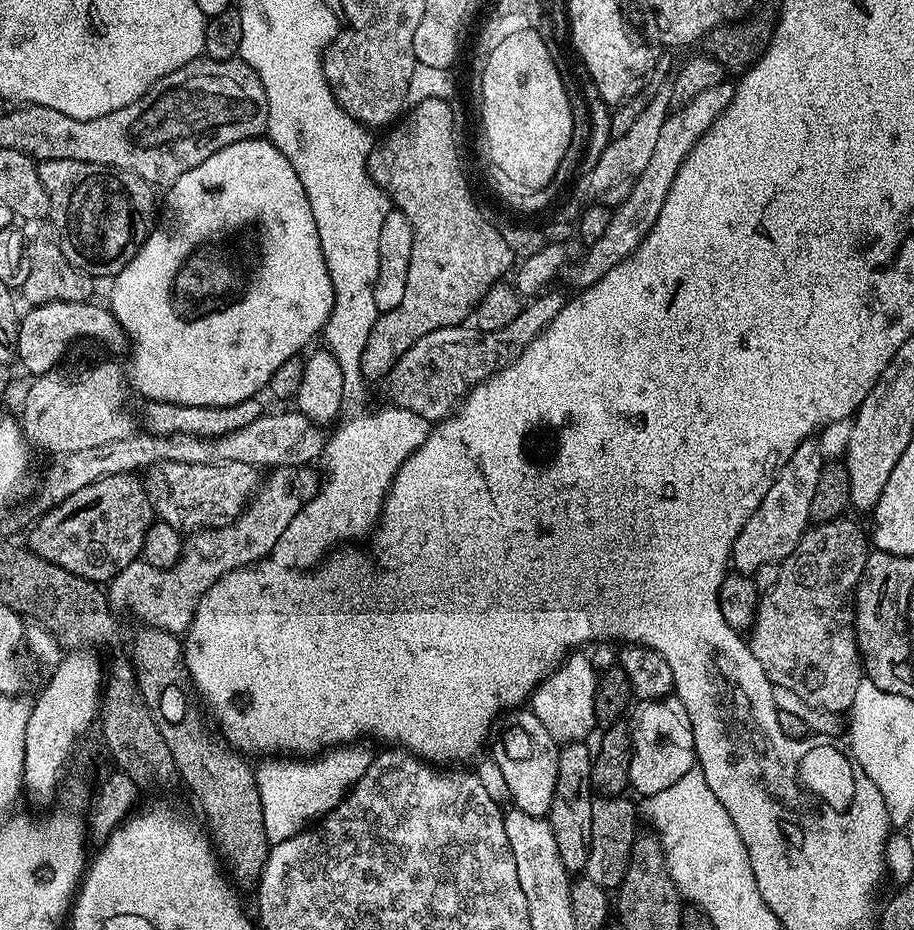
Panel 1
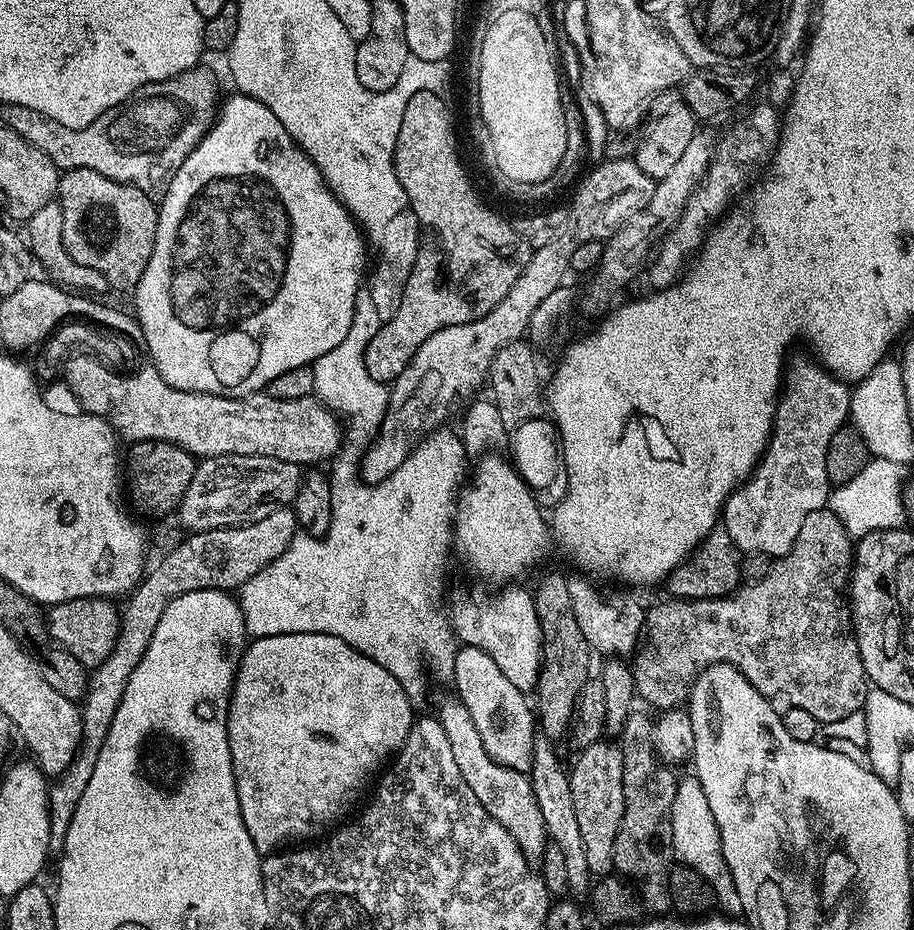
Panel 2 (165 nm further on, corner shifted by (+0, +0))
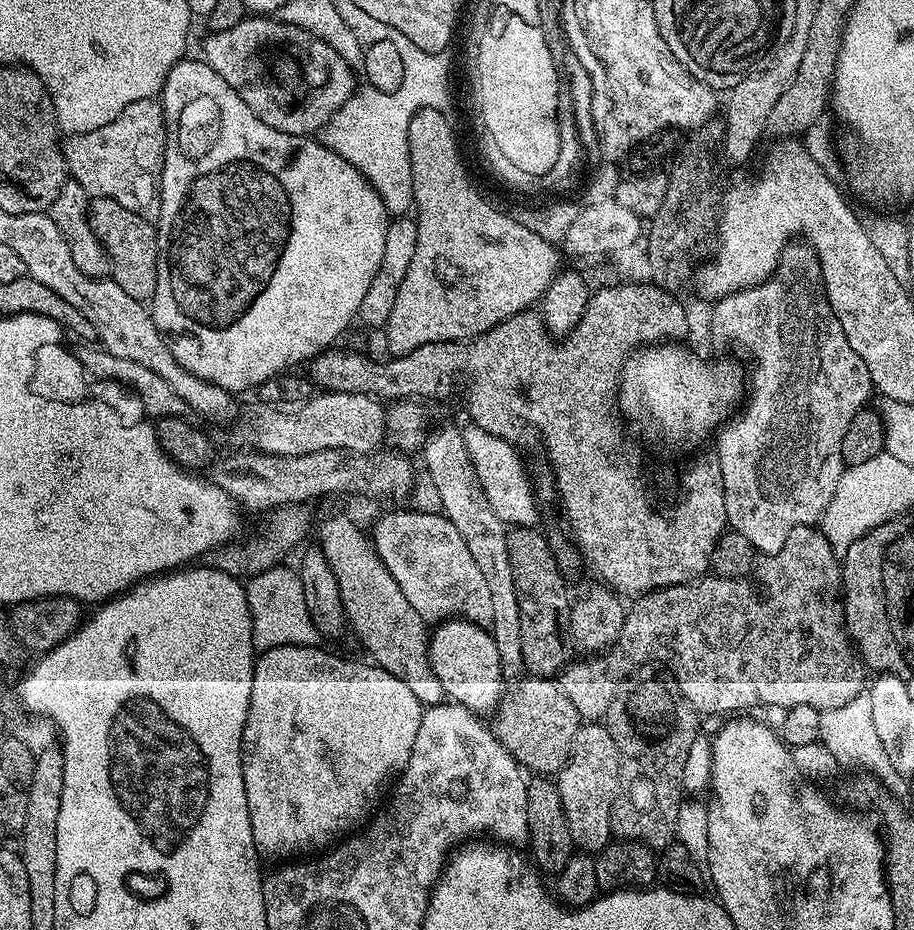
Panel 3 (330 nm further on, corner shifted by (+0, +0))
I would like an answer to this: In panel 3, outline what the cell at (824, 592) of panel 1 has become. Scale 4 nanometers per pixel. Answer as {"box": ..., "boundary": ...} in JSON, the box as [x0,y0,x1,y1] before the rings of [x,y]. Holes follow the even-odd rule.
{"box":[558,524,866,721],"boundary":[[[810,524],[794,526],[794,530],[790,530],[790,538],[786,538],[786,546],[782,546],[782,550],[765,555],[747,578],[731,580],[715,574],[705,574],[700,579],[692,580],[688,584],[660,588],[656,592],[646,592],[642,596],[635,597],[631,603],[624,618],[622,634],[619,640],[612,645],[607,655],[600,654],[595,658],[580,658],[584,659],[580,661],[577,659],[575,662],[569,663],[558,677],[560,689],[568,695],[570,702],[574,702],[581,721],[603,721],[608,715],[608,708],[612,704],[612,699],[616,697],[618,691],[616,683],[627,672],[634,671],[636,664],[648,664],[651,660],[661,660],[669,668],[665,669],[675,679],[682,682],[684,697],[696,707],[697,712],[705,717],[716,716],[719,712],[736,714],[739,713],[736,712],[739,708],[763,710],[770,705],[781,705],[788,709],[794,706],[814,706],[820,712],[833,712],[835,708],[846,706],[846,702],[854,702],[854,698],[858,698],[865,691],[866,680],[864,684],[864,672],[866,673],[866,665],[860,653],[857,652],[856,645],[853,644],[852,638],[848,634],[848,624],[844,621],[842,564],[838,559],[838,553],[830,546],[830,542],[819,527]]]}

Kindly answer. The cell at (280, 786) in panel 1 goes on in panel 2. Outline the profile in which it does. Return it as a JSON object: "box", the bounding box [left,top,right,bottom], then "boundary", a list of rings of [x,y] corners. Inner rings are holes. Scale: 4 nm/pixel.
{"box":[228,633,414,854],"boundary":[[[290,633],[253,639],[245,647],[244,654],[240,658],[236,681],[232,687],[232,697],[228,699],[228,741],[230,742],[234,782],[238,790],[238,802],[242,810],[242,822],[246,830],[250,830],[250,838],[254,846],[261,854],[272,854],[277,850],[284,850],[289,846],[300,846],[305,842],[312,842],[323,837],[337,823],[335,820],[347,808],[355,806],[356,799],[364,792],[364,787],[368,783],[369,785],[373,783],[380,760],[386,759],[387,761],[399,752],[406,742],[408,731],[411,730],[413,723],[414,709],[397,679],[389,671],[378,666],[377,662],[371,661],[365,654],[352,649],[350,645],[333,634]]]}

